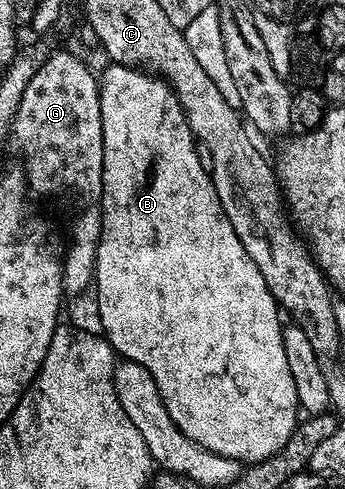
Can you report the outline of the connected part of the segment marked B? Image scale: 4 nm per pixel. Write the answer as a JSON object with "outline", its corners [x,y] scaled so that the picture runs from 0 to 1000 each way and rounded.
{"outline":[[[313,129],[307,137],[299,155],[293,147],[287,164],[299,243],[299,397],[293,403],[299,452],[275,521],[270,575],[270,603],[281,609],[281,626],[293,634],[299,687],[348,730],[374,732],[388,744],[420,748],[420,757],[443,765],[443,781],[455,781],[455,798],[467,798],[478,838],[490,838],[490,855],[513,863],[513,879],[525,879],[536,896],[571,904],[571,912],[632,933],[675,937],[716,953],[745,949],[826,914],[872,851],[872,836],[861,822],[861,789],[849,789],[849,765],[838,759],[838,740],[826,732],[820,699],[826,663],[823,656],[809,656],[814,632],[791,601],[780,601],[780,585],[768,585],[768,569],[757,569],[757,552],[745,552],[733,528],[710,519],[710,503],[699,503],[699,487],[687,487],[687,476],[678,474],[641,421],[641,405],[629,405],[629,389],[612,370],[609,350],[594,339],[583,339],[583,323],[571,323],[568,282],[554,272],[536,225],[496,174],[412,137],[380,139],[368,131],[328,129]]]}

